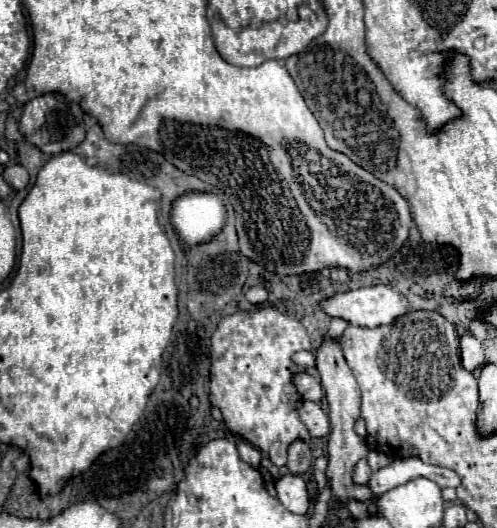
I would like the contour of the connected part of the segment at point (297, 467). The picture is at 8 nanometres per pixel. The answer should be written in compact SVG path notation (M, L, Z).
M296 440L290 448L288 448L288 464L286 468L292 472L292 474L306 474L310 470L314 462L314 454L310 450L310 446L302 440Z

